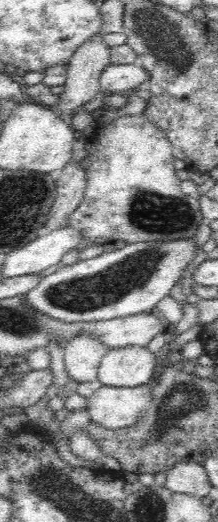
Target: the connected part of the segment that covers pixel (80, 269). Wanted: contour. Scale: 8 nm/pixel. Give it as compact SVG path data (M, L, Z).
M181 239L174 241L159 241L158 243L147 243L141 241L137 244L126 245L123 249L119 249L113 252L104 252L101 255L89 258L82 261L77 261L72 265L65 265L63 268L60 268L58 271L45 276L42 278L42 281L28 293L25 293L26 301L36 308L39 312L50 316L55 320L62 320L63 322L92 322L92 321L107 321L118 319L124 316L133 316L141 313L151 313L155 311L158 302L161 302L166 296L170 296L170 290L174 287L179 276L185 269L185 266L192 262L195 254L195 240L193 239Z

